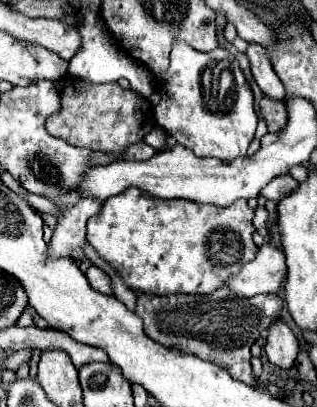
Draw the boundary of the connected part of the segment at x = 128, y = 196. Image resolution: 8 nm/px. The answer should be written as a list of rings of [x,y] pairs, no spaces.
[[[127,188],[125,192],[113,196],[113,198],[107,198],[101,214],[87,222],[87,242],[123,278],[127,288],[131,288],[135,292],[147,292],[147,294],[155,294],[155,296],[163,296],[163,294],[211,294],[217,288],[221,288],[231,276],[235,276],[247,260],[255,258],[257,246],[253,242],[255,228],[253,228],[251,220],[253,220],[253,210],[247,206],[247,200],[237,200],[227,208],[219,208],[219,206],[211,206],[211,204],[195,204],[189,200],[163,200],[163,198],[147,196],[147,192],[139,192],[139,188]]]

